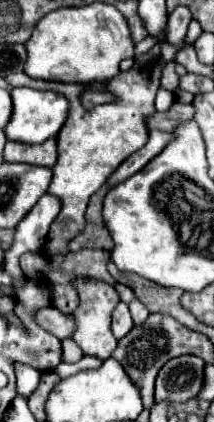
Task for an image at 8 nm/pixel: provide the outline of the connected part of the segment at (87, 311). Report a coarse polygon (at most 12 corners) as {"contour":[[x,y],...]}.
{"contour":[[73,278],[79,306],[73,340],[83,354],[107,360],[117,348],[113,286]]}

